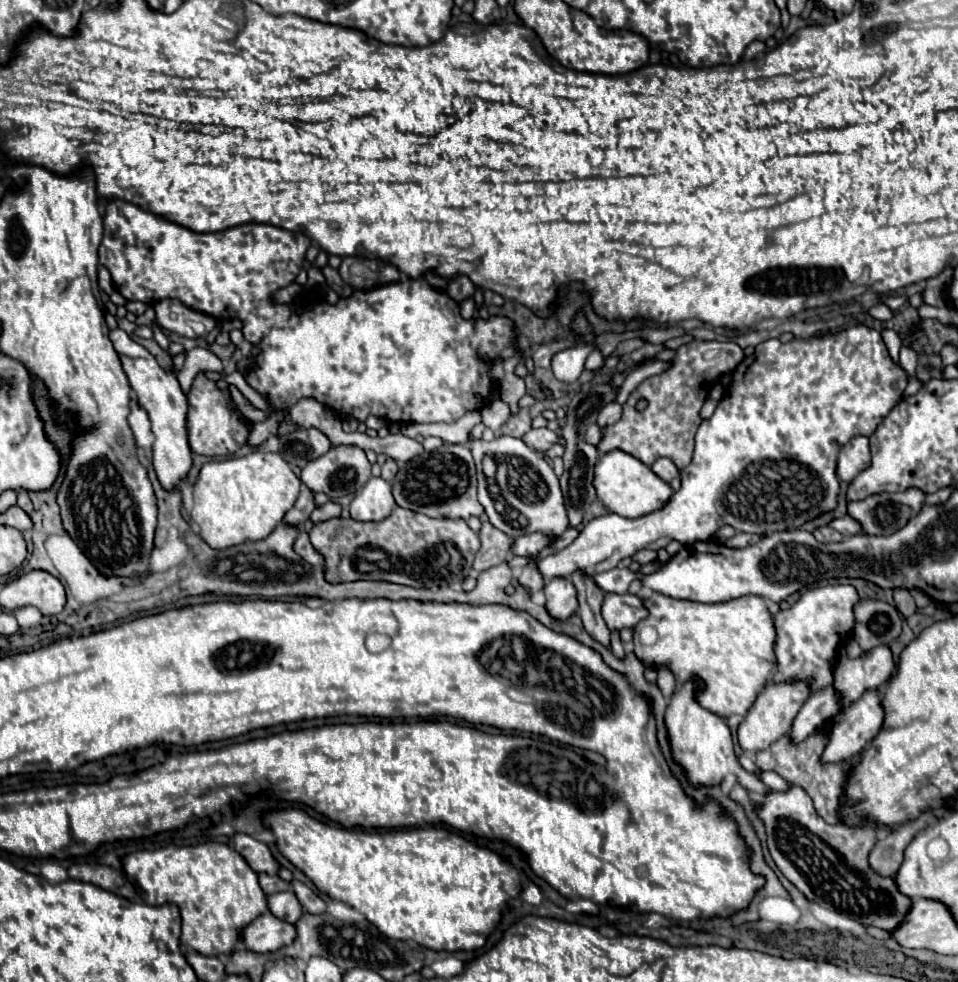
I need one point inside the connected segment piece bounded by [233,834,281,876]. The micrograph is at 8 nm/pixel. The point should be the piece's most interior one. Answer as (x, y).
(258, 856)

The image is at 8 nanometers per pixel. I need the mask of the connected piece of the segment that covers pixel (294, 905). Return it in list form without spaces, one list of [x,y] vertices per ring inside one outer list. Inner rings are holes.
[[[287,890],[287,892],[279,892],[275,896],[269,896],[267,902],[269,902],[269,910],[277,918],[287,920],[291,924],[295,924],[303,916],[303,906],[299,904],[299,900],[297,900],[297,896],[295,896],[293,890]]]

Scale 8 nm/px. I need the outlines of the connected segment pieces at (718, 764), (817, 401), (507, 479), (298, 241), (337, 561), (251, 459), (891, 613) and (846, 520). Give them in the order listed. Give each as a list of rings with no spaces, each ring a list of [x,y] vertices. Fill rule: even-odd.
[[[699,680],[681,684],[675,690],[675,696],[671,698],[671,702],[667,706],[665,726],[667,726],[667,736],[669,736],[673,760],[683,768],[689,784],[693,784],[695,788],[717,786],[727,778],[727,774],[733,774],[737,778],[737,782],[748,790],[751,798],[756,802],[761,802],[763,796],[767,794],[767,786],[763,786],[763,782],[755,774],[745,772],[743,766],[739,764],[739,760],[733,752],[731,732],[729,732],[727,724],[723,722],[723,718],[705,710],[705,708],[701,708],[695,702],[693,692],[699,686],[701,686]]]
[[[851,326],[843,332],[837,332],[833,336],[825,336],[825,338],[811,338],[811,340],[791,340],[787,344],[783,344],[781,340],[767,340],[763,344],[759,344],[755,348],[755,354],[745,358],[745,362],[733,372],[733,380],[731,380],[731,386],[727,388],[725,392],[725,398],[717,404],[715,412],[711,418],[703,420],[699,430],[697,430],[697,436],[695,436],[695,452],[693,452],[693,460],[687,468],[681,470],[681,480],[683,480],[683,486],[681,490],[675,492],[675,496],[669,500],[669,504],[665,504],[659,512],[651,512],[647,516],[641,516],[641,518],[625,518],[625,516],[619,516],[615,512],[607,512],[607,516],[599,516],[599,518],[593,518],[591,522],[585,524],[585,528],[579,532],[579,536],[563,550],[559,552],[553,552],[545,558],[541,558],[537,562],[537,568],[541,572],[543,578],[555,578],[555,576],[561,576],[561,578],[567,578],[571,576],[575,570],[583,572],[585,576],[595,576],[595,574],[601,574],[605,570],[611,570],[615,566],[619,566],[619,562],[631,558],[637,550],[643,550],[643,548],[651,548],[651,550],[661,550],[665,548],[671,540],[679,540],[681,544],[695,544],[695,542],[705,542],[715,530],[719,530],[721,526],[733,526],[735,530],[739,532],[751,532],[751,534],[771,534],[771,532],[779,532],[779,530],[793,530],[793,528],[799,528],[801,524],[805,524],[807,520],[813,520],[817,518],[819,514],[827,512],[827,510],[833,510],[837,506],[837,494],[839,494],[839,480],[835,476],[835,464],[837,464],[837,454],[839,454],[839,448],[851,440],[853,436],[871,436],[871,432],[875,432],[875,428],[879,426],[879,422],[891,412],[891,408],[899,402],[903,390],[907,386],[907,374],[903,372],[903,368],[895,366],[889,358],[889,352],[887,352],[887,346],[885,342],[881,340],[881,334],[873,328],[867,328],[867,326]]]
[[[499,436],[491,442],[485,440],[471,440],[471,452],[477,464],[477,478],[479,478],[479,502],[485,508],[485,514],[489,516],[489,522],[499,528],[501,532],[517,538],[517,536],[525,536],[531,532],[545,532],[545,534],[553,534],[553,536],[561,536],[567,526],[567,510],[565,510],[565,500],[559,488],[559,480],[553,472],[553,468],[547,464],[547,460],[537,454],[531,452],[531,448],[527,448],[519,438],[511,438],[511,436]],[[483,456],[491,456],[495,460],[497,466],[497,486],[501,490],[501,496],[505,500],[505,508],[497,506],[501,502],[495,502],[489,496],[487,490],[487,480],[485,474],[481,470],[481,460]]]
[[[117,198],[105,204],[103,224],[105,232],[99,246],[99,266],[111,272],[113,284],[125,300],[155,304],[163,298],[177,298],[185,306],[215,316],[217,320],[241,318],[245,322],[243,334],[249,336],[247,342],[251,344],[257,344],[271,328],[283,326],[287,322],[287,316],[291,314],[289,306],[273,306],[269,294],[295,280],[303,268],[305,252],[311,242],[301,232],[289,232],[271,224],[241,224],[223,232],[201,234]]]
[[[395,508],[381,522],[331,518],[309,532],[313,548],[325,558],[325,580],[331,584],[381,580],[409,588],[441,588],[463,582],[479,550],[479,536],[465,520],[429,518],[405,508]]]
[[[251,452],[243,458],[231,458],[231,460],[217,460],[207,462],[201,468],[201,474],[193,488],[193,512],[191,518],[199,526],[201,538],[215,550],[225,550],[237,544],[243,544],[245,540],[265,540],[281,522],[287,510],[293,508],[293,504],[299,498],[301,480],[293,474],[289,464],[273,452]]]
[[[861,600],[855,606],[855,640],[863,650],[891,644],[899,638],[903,618],[895,606],[881,600]]]
[[[843,516],[843,518],[837,518],[837,520],[833,520],[829,526],[831,526],[831,528],[835,528],[835,530],[839,530],[843,536],[849,536],[849,534],[861,532],[859,524],[855,524],[855,520],[851,520],[849,516]]]

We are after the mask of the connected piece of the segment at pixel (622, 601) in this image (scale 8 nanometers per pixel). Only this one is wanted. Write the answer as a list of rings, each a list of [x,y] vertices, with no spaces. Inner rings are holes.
[[[605,594],[601,616],[611,632],[619,632],[623,628],[635,628],[635,624],[647,616],[647,610],[641,598],[633,594]]]

